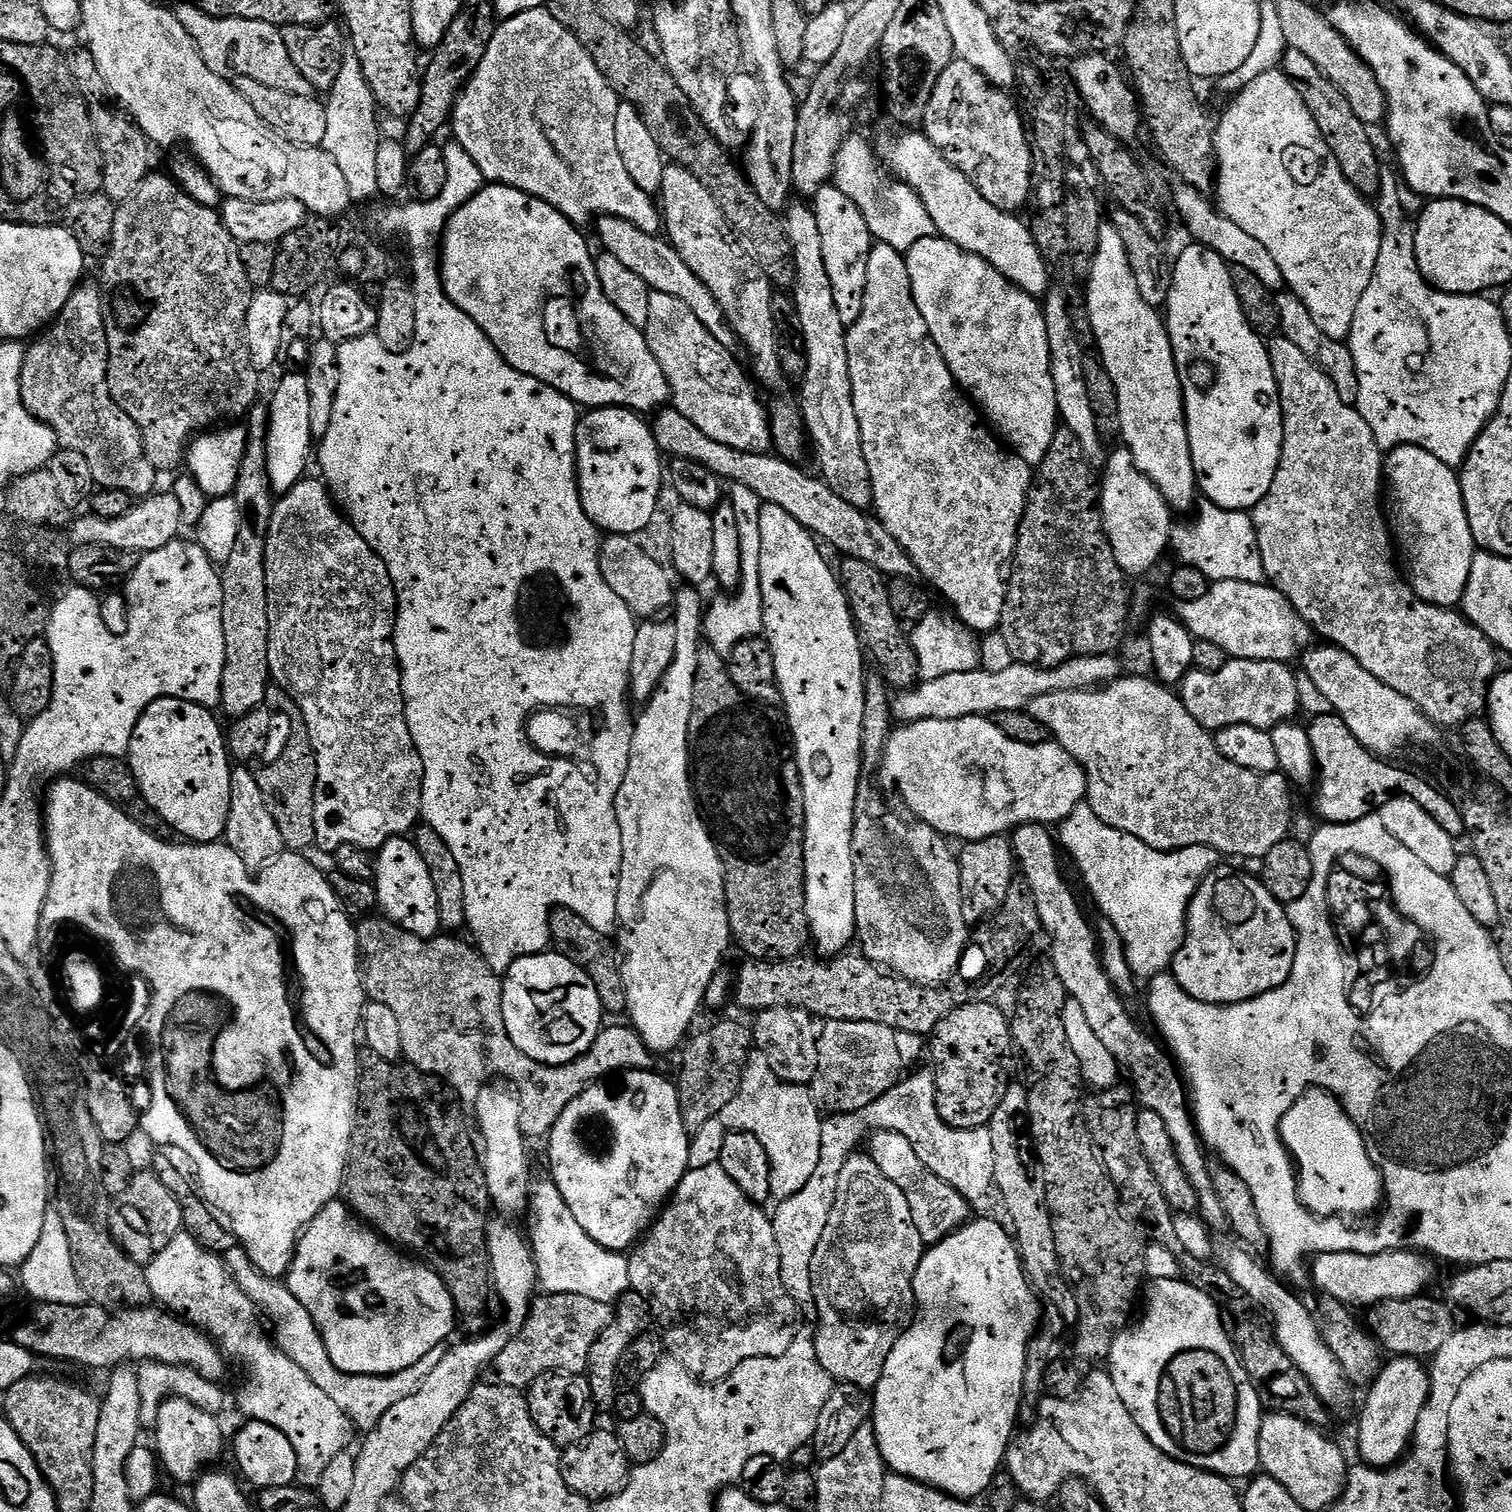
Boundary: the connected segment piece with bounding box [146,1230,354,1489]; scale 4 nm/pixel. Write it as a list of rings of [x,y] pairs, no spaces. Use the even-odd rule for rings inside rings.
[[[182,1230],[170,1246],[146,1266],[152,1299],[207,1332],[229,1357],[237,1356],[244,1363],[248,1385],[240,1392],[241,1410],[248,1420],[266,1422],[290,1438],[290,1446],[294,1446],[294,1454],[298,1454],[297,1481],[303,1487],[315,1489],[327,1464],[337,1454],[353,1447],[353,1417],[347,1416],[338,1402],[331,1400],[323,1390],[318,1390],[306,1370],[281,1350],[267,1331],[252,1332],[256,1328],[252,1300],[236,1288],[227,1266],[220,1260],[223,1259],[217,1253],[207,1252],[189,1232]]]

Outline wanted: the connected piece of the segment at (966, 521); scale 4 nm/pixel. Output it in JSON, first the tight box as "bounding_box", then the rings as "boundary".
{"bounding_box":[847,243,1034,634],"boundary":[[[877,243],[868,259],[866,282],[862,314],[847,329],[848,361],[850,362],[850,380],[854,394],[854,412],[858,414],[858,426],[862,430],[862,452],[866,454],[866,464],[870,466],[875,515],[879,516],[886,526],[886,530],[890,530],[890,534],[894,534],[894,538],[898,538],[898,542],[902,542],[906,554],[910,554],[915,571],[921,572],[925,576],[923,579],[933,589],[936,587],[952,603],[959,623],[977,634],[995,632],[999,629],[1000,616],[1004,613],[1004,603],[1008,597],[1008,581],[1010,579],[1008,571],[1016,554],[1016,539],[1020,533],[1024,508],[1028,505],[1028,491],[1032,488],[1034,479],[1033,465],[1016,455],[1011,447],[1001,443],[997,433],[989,427],[985,417],[978,411],[977,405],[969,399],[954,378],[950,366],[946,366],[946,358],[942,358],[942,350],[938,350],[938,346],[926,326],[926,318],[922,318],[922,310],[918,310],[918,302],[914,300],[905,253],[894,250],[894,246]]]}

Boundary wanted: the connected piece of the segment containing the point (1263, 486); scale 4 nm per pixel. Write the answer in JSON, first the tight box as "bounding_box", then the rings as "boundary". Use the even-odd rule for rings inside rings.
{"bounding_box":[1166,242,1284,512],"boundary":[[[1192,242],[1189,245],[1189,248],[1177,260],[1174,260],[1172,289],[1166,305],[1166,323],[1168,325],[1168,337],[1176,355],[1176,369],[1180,372],[1180,384],[1184,387],[1184,417],[1190,438],[1190,454],[1194,458],[1196,483],[1207,503],[1217,504],[1219,508],[1234,510],[1235,512],[1248,512],[1256,508],[1258,502],[1262,502],[1262,498],[1266,498],[1266,490],[1270,490],[1270,482],[1274,482],[1274,474],[1280,465],[1282,442],[1284,441],[1284,415],[1280,405],[1280,391],[1278,390],[1278,382],[1274,378],[1274,370],[1270,366],[1267,343],[1262,339],[1260,333],[1250,326],[1250,322],[1242,310],[1242,302],[1238,302],[1238,294],[1234,290],[1234,282],[1232,281],[1232,268],[1220,255],[1214,250],[1210,250],[1205,244]]]}

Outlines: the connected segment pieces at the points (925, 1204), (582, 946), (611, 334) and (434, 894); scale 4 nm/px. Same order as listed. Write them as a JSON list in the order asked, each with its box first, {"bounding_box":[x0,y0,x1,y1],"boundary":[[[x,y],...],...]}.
[{"bounding_box":[870,1130,970,1246],"boundary":[[[876,1130],[871,1133],[871,1144],[870,1155],[874,1162],[878,1162],[878,1170],[882,1170],[886,1178],[890,1178],[892,1187],[906,1194],[906,1202],[910,1202],[910,1214],[914,1217],[914,1226],[918,1226],[918,1234],[922,1234],[922,1242],[926,1246],[945,1240],[957,1228],[963,1228],[968,1223],[970,1201],[958,1194],[954,1186],[942,1182],[942,1178],[933,1174],[922,1162],[922,1158],[918,1158],[914,1146],[910,1146],[910,1142],[902,1138],[902,1134]]]},{"bounding_box":[548,908,628,1013],"boundary":[[[554,908],[552,909],[552,915],[548,917],[548,935],[551,943],[556,943],[553,944],[555,951],[561,952],[566,958],[570,958],[575,962],[579,968],[587,971],[588,976],[594,982],[594,990],[598,990],[598,998],[602,1002],[605,1013],[627,1013],[628,1003],[626,1002],[626,990],[624,989],[624,975],[620,969],[622,960],[614,944],[614,949],[612,949],[612,944],[608,941],[611,939],[605,933],[594,930],[594,926],[590,926],[585,920],[578,918],[578,914],[574,914],[568,908]]]},{"bounding_box":[442,183,670,414],"boundary":[[[485,183],[470,202],[466,202],[460,209],[448,219],[448,226],[444,229],[442,237],[442,275],[444,277],[443,295],[447,296],[460,307],[463,312],[470,314],[474,322],[490,338],[490,342],[502,354],[502,358],[514,370],[522,374],[530,374],[546,386],[554,386],[562,394],[566,394],[577,406],[585,409],[593,408],[627,408],[637,414],[652,414],[665,407],[669,403],[670,393],[666,374],[662,374],[662,366],[658,358],[650,350],[646,342],[643,331],[630,323],[625,316],[610,302],[602,288],[602,282],[598,280],[598,270],[596,269],[596,256],[588,249],[588,244],[584,241],[584,236],[577,225],[571,224],[557,208],[550,206],[545,200],[534,198],[517,188],[511,188],[505,184]]]},{"bounding_box":[375,836,441,940],"boundary":[[[396,836],[375,853],[376,898],[381,913],[402,930],[427,940],[441,931],[438,914],[438,890],[430,870],[415,843],[404,836]]]}]

